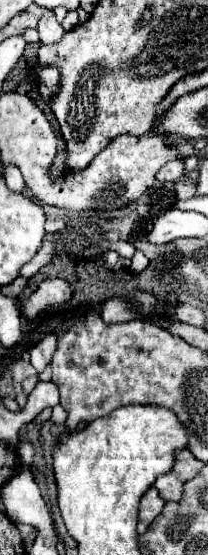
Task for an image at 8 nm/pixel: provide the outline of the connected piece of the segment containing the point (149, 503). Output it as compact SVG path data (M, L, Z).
M150 487L142 499L140 499L140 513L138 513L138 533L144 533L150 523L154 521L154 517L160 515L164 507L164 501L158 497L158 491L154 487Z

